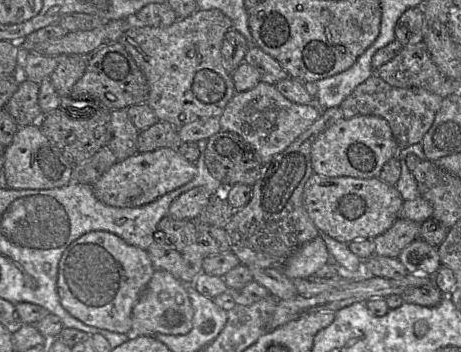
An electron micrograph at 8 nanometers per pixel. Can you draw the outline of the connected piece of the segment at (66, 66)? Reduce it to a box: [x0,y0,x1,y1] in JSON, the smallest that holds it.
[49,55,90,97]

